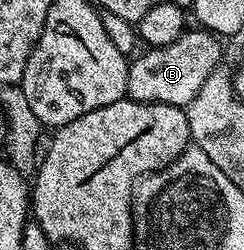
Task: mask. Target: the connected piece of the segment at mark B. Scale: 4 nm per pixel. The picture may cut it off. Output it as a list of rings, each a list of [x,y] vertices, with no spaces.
[[[187,28],[172,44],[143,49],[130,62],[127,95],[133,102],[159,102],[185,108],[196,92],[204,88],[204,80],[215,77],[214,69],[222,58],[222,46],[218,42],[221,41],[208,30]]]

